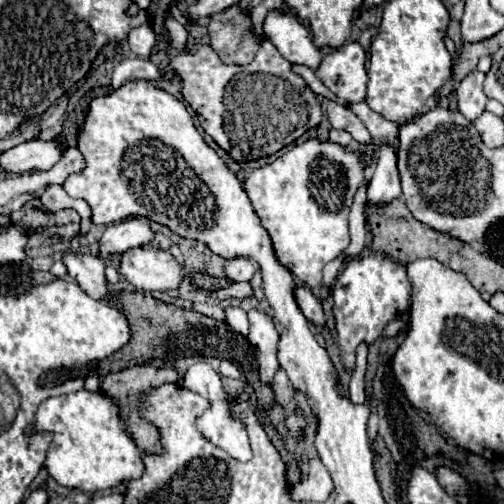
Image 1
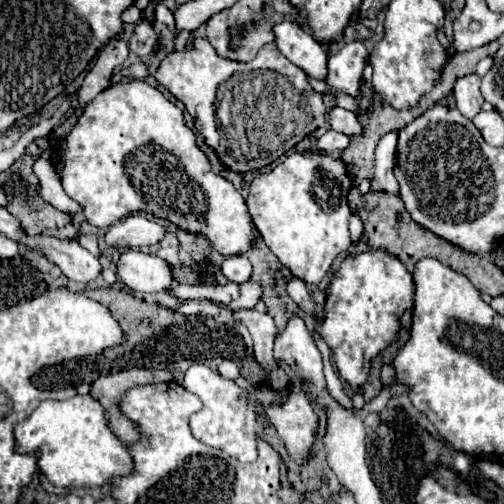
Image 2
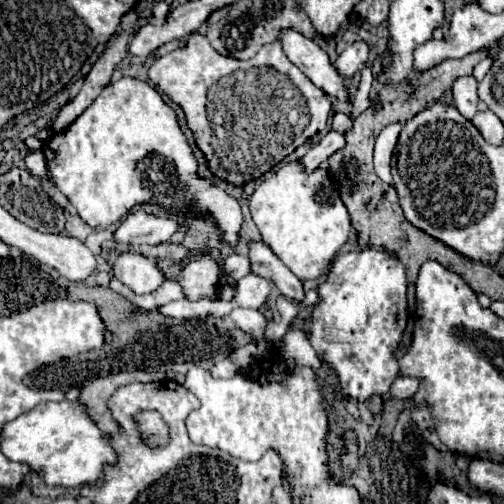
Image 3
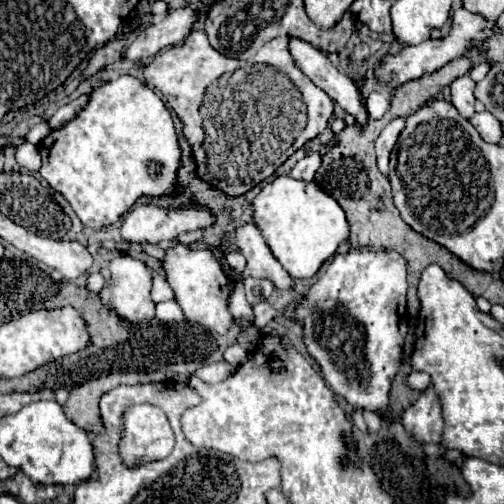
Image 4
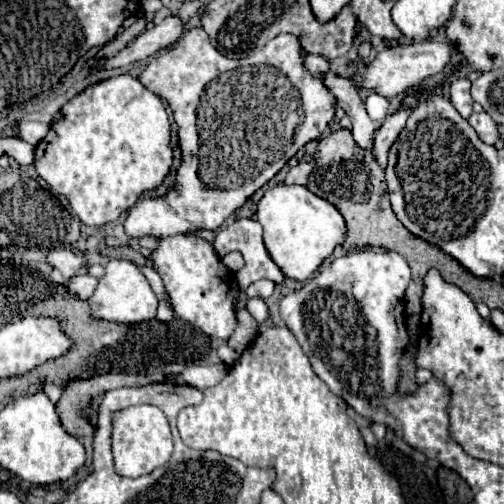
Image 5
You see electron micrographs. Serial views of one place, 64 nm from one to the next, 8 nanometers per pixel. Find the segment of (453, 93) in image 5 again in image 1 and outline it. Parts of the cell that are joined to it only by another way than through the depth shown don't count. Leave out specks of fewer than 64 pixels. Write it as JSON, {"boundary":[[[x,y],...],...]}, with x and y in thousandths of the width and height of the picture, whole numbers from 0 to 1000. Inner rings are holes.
{"boundary":[[[940,139],[905,171],[909,218],[921,234],[929,234],[937,242],[960,222],[960,210],[968,202],[964,187],[956,179],[956,163],[960,163],[960,147]]]}

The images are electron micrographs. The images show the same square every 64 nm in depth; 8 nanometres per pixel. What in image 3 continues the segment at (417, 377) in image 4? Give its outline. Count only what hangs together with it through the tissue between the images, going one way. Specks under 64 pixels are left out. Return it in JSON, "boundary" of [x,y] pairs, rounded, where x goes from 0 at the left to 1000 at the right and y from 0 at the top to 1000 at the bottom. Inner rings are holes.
{"boundary":[[[790,746],[778,762],[778,770],[766,778],[762,794],[770,790],[813,790],[829,778],[833,770],[833,754],[829,750],[817,750],[817,746]]]}

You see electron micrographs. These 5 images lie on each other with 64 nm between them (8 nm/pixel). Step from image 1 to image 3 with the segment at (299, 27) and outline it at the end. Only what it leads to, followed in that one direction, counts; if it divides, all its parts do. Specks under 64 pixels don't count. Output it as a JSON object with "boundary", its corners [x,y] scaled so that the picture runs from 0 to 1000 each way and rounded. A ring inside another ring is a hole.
{"boundary":[[[563,60],[560,95],[579,127],[587,127],[635,179],[651,190],[671,194],[675,202],[694,202],[694,179],[687,159],[667,143],[651,107],[615,75],[583,60]]]}

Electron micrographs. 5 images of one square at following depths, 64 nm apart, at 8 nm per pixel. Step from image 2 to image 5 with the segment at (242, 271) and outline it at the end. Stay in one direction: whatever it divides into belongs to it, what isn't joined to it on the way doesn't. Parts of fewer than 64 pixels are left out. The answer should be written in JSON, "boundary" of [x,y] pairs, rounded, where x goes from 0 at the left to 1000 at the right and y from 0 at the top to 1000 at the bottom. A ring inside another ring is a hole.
{"boundary":[[[456,500],[440,512],[440,520],[460,536],[460,540],[472,540],[480,528],[484,528],[484,512],[476,500]]]}

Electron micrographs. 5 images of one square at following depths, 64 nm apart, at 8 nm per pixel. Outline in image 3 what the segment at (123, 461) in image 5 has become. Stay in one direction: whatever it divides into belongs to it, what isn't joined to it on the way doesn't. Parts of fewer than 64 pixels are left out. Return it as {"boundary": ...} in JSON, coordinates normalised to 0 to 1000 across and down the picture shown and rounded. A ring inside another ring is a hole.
{"boundary":[[[270,817],[266,841],[286,881],[333,881],[333,845],[313,817]]]}

